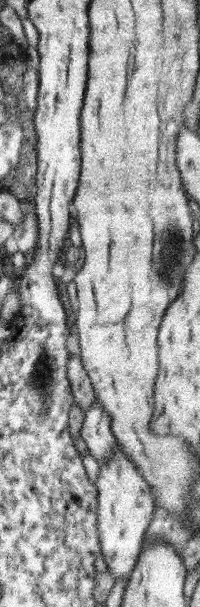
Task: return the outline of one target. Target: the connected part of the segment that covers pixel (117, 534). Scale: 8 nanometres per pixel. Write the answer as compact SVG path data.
M121 446L113 449L109 461L101 463L101 470L97 477L96 489L98 492L98 532L101 542L101 556L107 565L107 570L117 580L129 579L146 537L146 531L154 516L155 504L151 487L143 479L137 467L127 461Z

